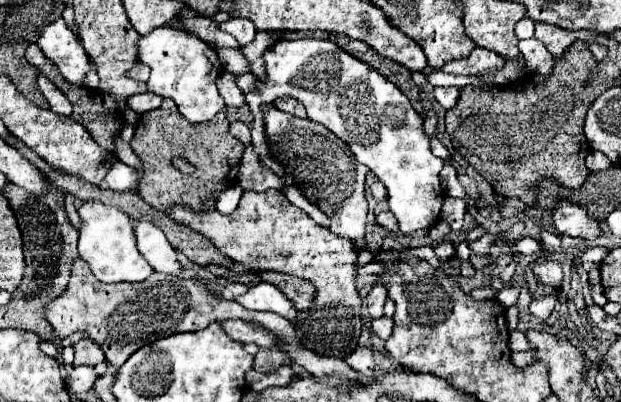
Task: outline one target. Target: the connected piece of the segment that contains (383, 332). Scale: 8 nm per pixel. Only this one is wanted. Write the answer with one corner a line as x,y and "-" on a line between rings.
380,317
380,319
374,319
372,321
372,331
374,335
378,335
380,339
388,339
392,335
392,327
394,327
394,321
390,317

